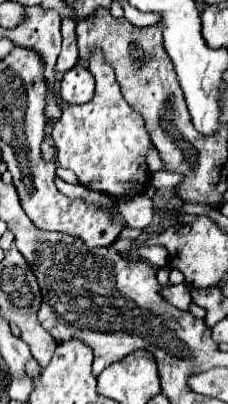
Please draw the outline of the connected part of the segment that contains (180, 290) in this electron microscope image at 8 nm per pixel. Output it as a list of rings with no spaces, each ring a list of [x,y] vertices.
[[[167,284],[167,286],[161,286],[159,292],[161,292],[163,300],[167,300],[169,304],[173,304],[181,310],[187,310],[187,306],[191,302],[191,294],[185,284]]]

